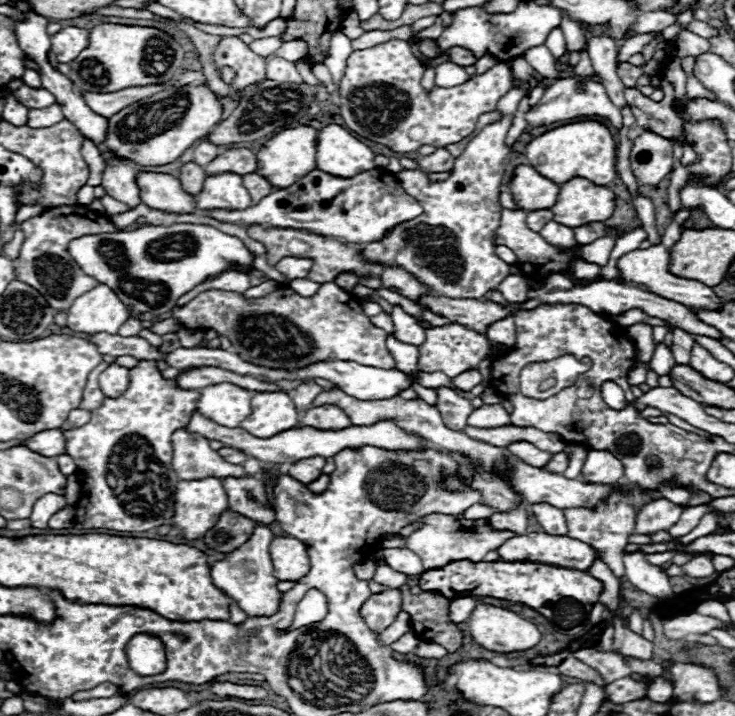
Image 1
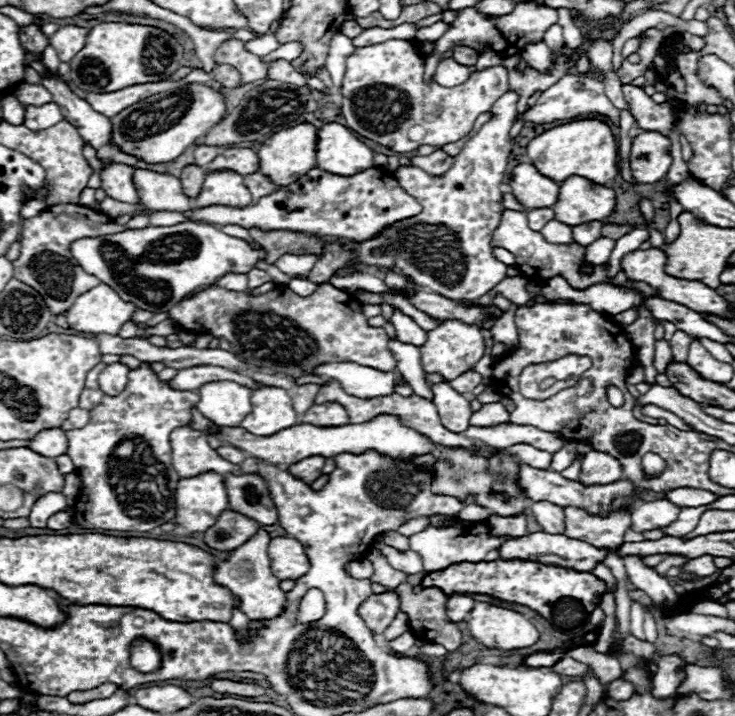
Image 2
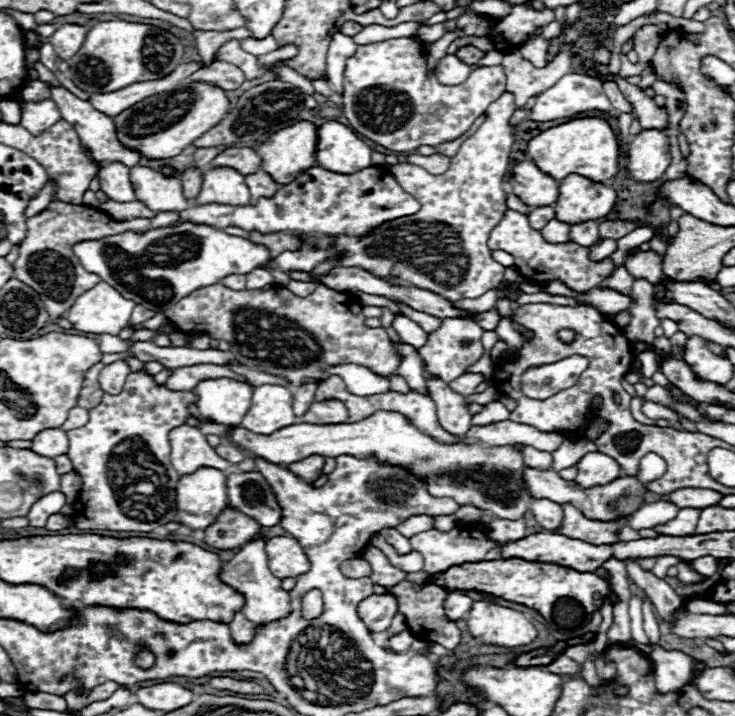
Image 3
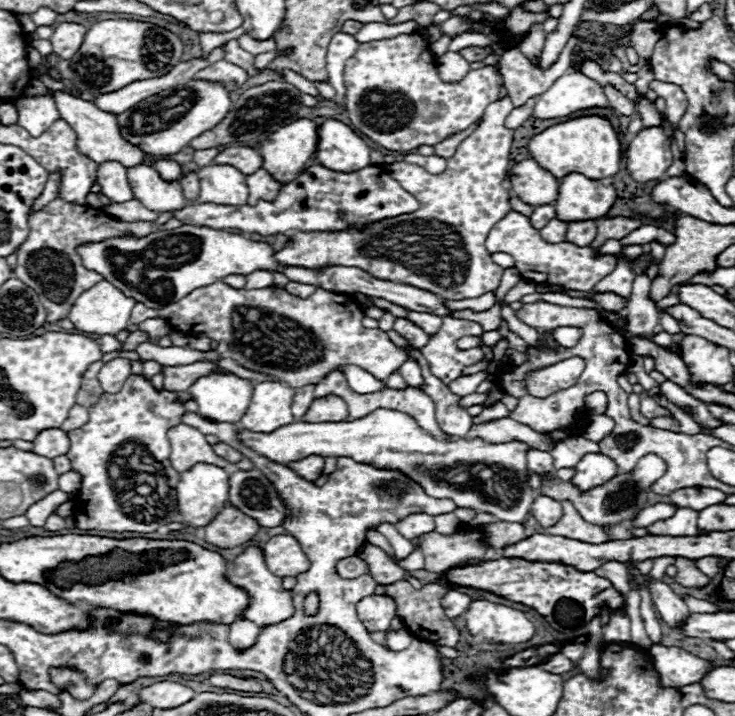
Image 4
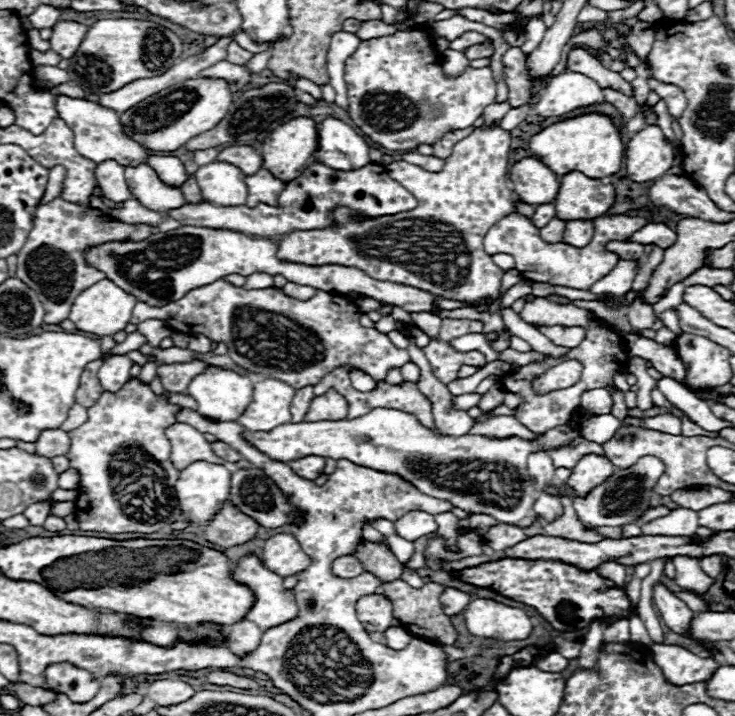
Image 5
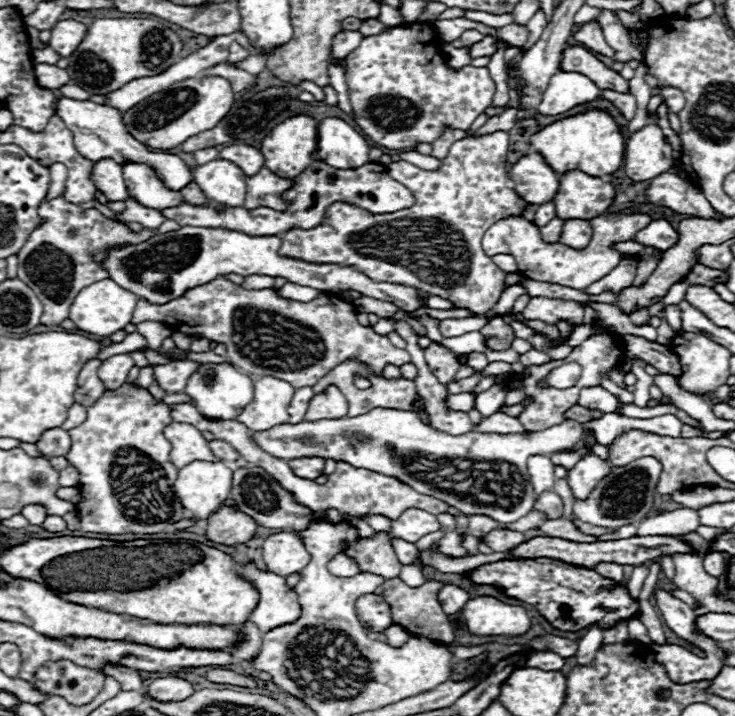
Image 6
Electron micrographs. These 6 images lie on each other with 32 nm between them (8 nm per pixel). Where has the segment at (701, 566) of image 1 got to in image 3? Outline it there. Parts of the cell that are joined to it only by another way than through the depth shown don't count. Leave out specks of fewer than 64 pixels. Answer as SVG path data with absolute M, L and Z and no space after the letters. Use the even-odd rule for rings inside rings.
M702 556L702 558L696 558L696 560L692 562L692 568L694 568L696 572L700 572L702 576L712 576L712 574L716 574L716 572L718 572L716 558L712 558L712 556Z

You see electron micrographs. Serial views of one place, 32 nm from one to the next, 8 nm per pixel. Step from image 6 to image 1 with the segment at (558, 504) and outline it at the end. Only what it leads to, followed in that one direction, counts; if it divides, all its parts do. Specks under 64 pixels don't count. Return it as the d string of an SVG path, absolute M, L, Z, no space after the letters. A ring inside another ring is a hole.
M546 502L532 504L532 514L536 516L538 524L546 534L556 534L556 536L566 536L566 520L564 512L556 506L550 506Z

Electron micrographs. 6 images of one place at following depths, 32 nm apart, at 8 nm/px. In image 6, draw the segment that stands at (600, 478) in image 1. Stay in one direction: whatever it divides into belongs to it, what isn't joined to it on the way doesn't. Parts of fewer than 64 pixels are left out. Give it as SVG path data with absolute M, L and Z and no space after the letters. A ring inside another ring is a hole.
M594 454L584 456L570 472L568 472L568 486L574 494L576 500L584 500L588 498L588 494L592 492L594 486L598 486L598 482L608 476L612 470L612 466L606 460L600 460Z

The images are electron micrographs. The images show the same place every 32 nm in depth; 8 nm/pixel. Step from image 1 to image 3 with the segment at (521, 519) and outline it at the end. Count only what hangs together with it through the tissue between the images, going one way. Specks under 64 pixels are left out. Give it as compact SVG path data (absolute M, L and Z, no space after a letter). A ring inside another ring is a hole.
M524 518L522 520L492 520L490 524L486 524L488 530L488 538L492 538L498 546L502 546L504 542L514 542L516 538L524 538L526 536L526 524Z

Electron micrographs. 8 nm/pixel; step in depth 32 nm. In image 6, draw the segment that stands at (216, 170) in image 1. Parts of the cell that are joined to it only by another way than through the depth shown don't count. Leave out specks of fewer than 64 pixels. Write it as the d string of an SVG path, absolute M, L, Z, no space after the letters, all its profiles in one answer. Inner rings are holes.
M232 144L220 152L220 158L236 162L236 166L240 166L248 176L256 174L256 170L264 166L264 154L248 144Z

